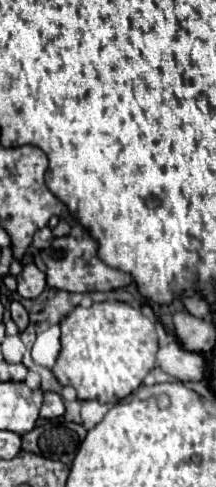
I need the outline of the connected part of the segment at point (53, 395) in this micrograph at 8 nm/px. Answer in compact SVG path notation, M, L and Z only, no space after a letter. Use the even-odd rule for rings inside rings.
M45 392L43 408L41 408L41 418L59 418L65 414L65 404L63 398L57 392Z

